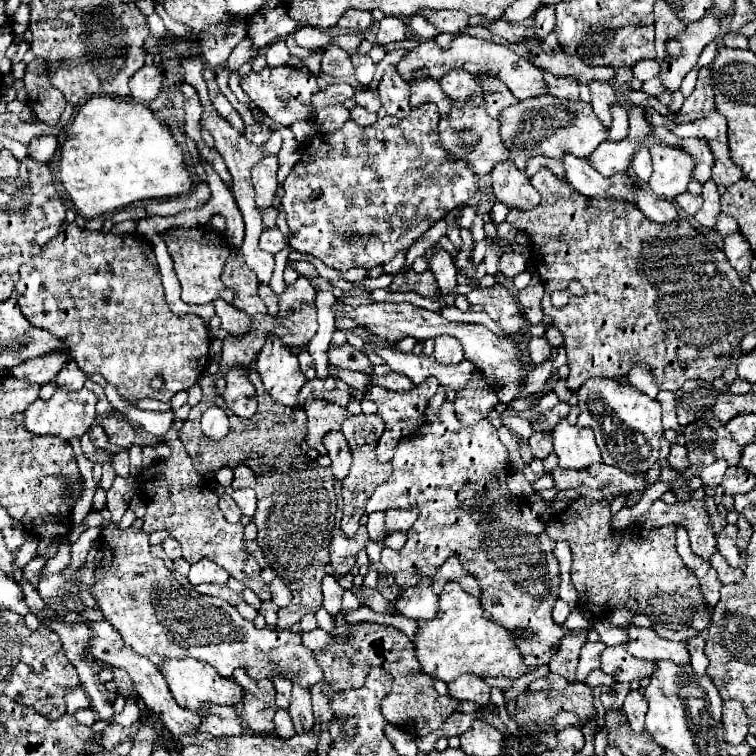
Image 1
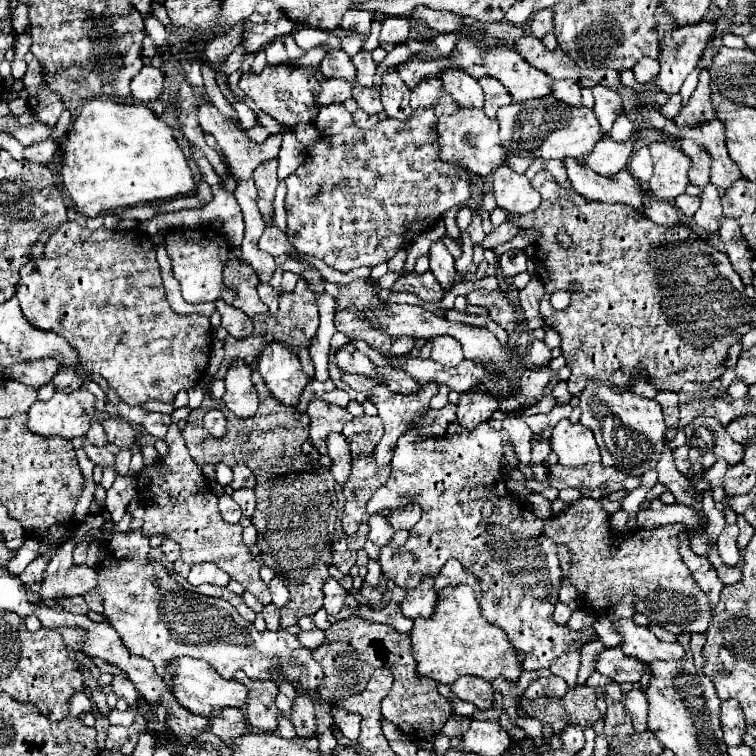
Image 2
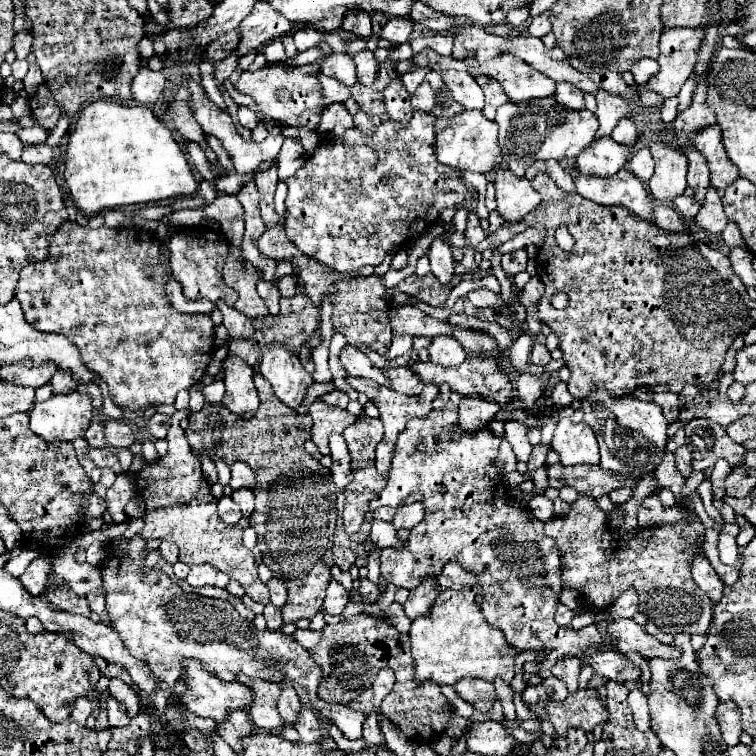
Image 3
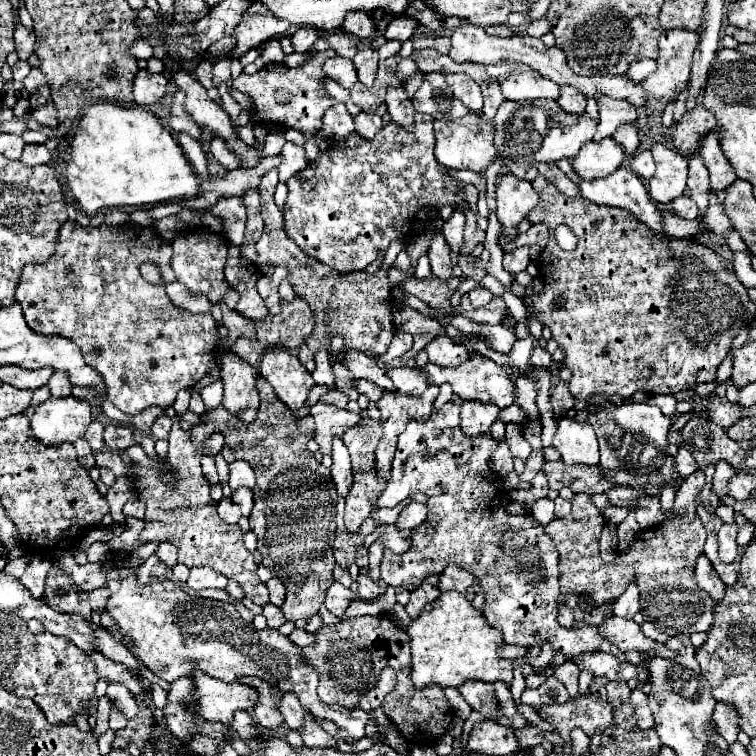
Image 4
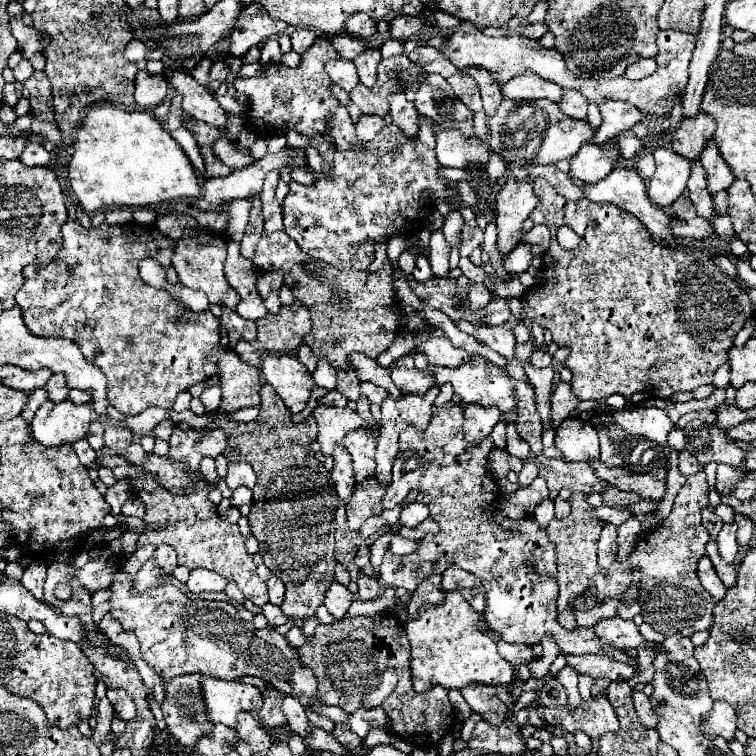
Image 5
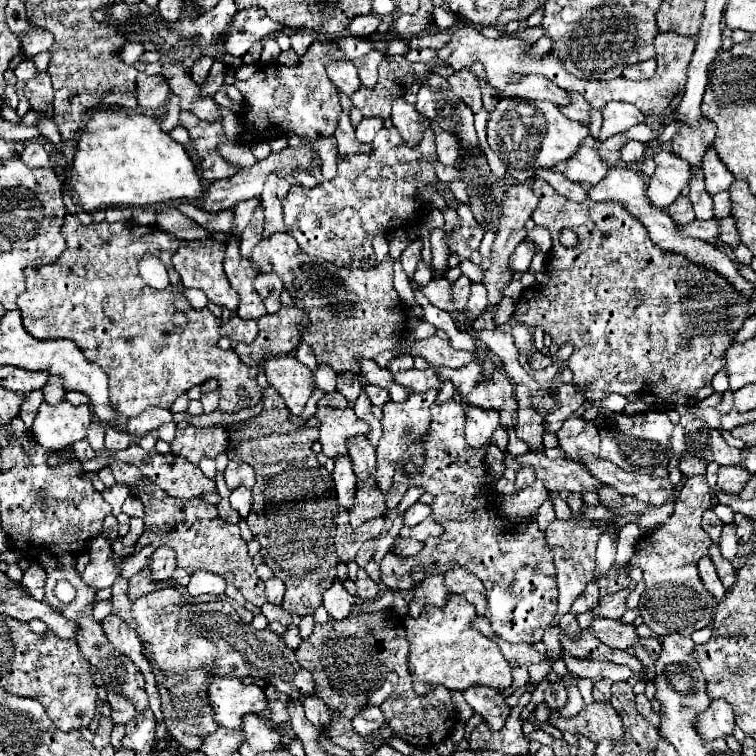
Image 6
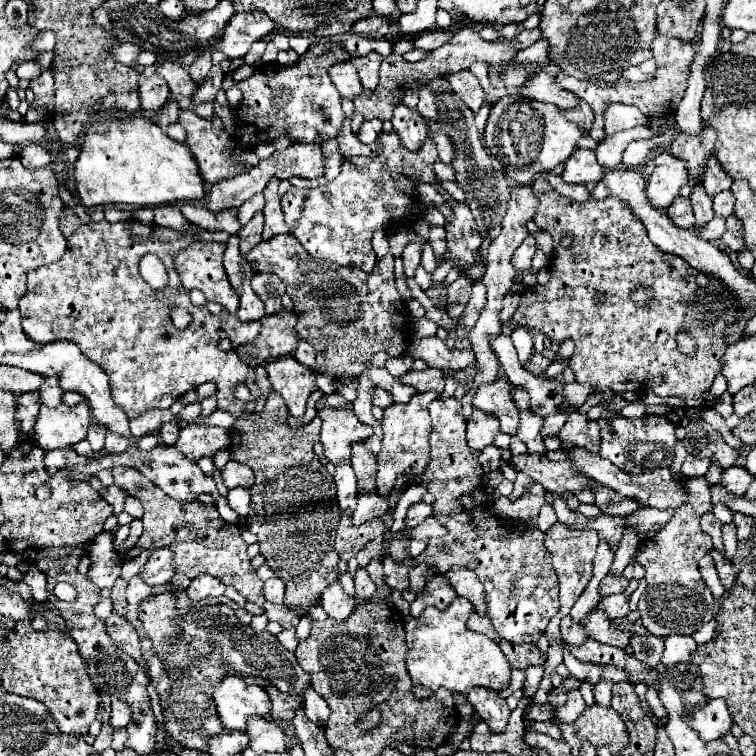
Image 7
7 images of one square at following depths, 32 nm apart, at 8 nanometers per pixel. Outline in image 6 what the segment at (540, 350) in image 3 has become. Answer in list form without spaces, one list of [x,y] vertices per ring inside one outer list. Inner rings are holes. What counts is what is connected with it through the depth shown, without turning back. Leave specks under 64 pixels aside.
[[[538,350],[532,352],[532,356],[530,356],[530,366],[532,366],[534,370],[546,368],[546,366],[550,366],[550,364],[552,364],[552,358],[550,358],[550,356],[546,356],[546,354],[538,352]]]

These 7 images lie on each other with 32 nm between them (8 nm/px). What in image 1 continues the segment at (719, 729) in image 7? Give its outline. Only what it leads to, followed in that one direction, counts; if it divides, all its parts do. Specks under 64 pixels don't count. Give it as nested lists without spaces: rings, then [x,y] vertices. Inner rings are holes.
[[[726,700],[722,708],[722,724],[726,728],[726,742],[744,744],[748,736],[750,718],[740,706],[740,700]]]

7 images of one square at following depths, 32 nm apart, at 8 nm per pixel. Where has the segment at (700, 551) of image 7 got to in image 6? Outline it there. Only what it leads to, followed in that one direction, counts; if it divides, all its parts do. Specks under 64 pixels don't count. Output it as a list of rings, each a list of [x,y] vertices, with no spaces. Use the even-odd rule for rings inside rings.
[[[696,474],[686,478],[684,488],[674,502],[674,512],[666,520],[666,524],[662,524],[652,534],[640,538],[638,550],[626,566],[612,566],[604,576],[596,580],[600,588],[600,598],[628,588],[630,578],[626,576],[626,570],[632,566],[640,566],[646,582],[646,588],[640,596],[640,612],[644,624],[650,626],[650,630],[660,636],[668,636],[674,632],[690,636],[694,630],[706,628],[712,622],[714,608],[718,604],[718,600],[704,588],[704,584],[700,584],[698,576],[698,560],[708,554],[710,544],[710,536],[701,526],[702,512],[710,506],[710,488],[706,476]]]

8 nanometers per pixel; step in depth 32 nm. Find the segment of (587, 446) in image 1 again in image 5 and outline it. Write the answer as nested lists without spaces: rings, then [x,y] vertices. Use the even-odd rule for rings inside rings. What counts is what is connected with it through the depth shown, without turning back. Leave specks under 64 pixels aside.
[[[566,418],[554,438],[554,446],[564,454],[566,462],[586,462],[598,460],[598,438],[590,422],[578,418]]]

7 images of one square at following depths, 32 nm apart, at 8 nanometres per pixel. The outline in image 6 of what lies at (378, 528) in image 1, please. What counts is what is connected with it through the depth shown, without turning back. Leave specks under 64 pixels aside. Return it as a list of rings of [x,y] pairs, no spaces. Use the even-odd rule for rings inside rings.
[[[398,536],[396,540],[394,540],[394,552],[398,552],[398,554],[404,554],[404,556],[412,556],[412,554],[416,554],[420,548],[422,548],[422,542],[418,542],[418,540],[414,540],[414,538],[402,538],[402,536]]]

